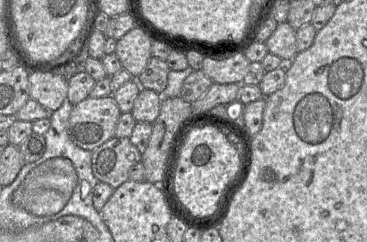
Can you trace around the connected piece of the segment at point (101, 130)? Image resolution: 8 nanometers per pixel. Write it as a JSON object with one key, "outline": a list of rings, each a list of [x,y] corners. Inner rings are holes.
{"outline":[[[90,97],[72,106],[68,135],[79,147],[94,150],[115,136],[121,110],[113,97]]]}

